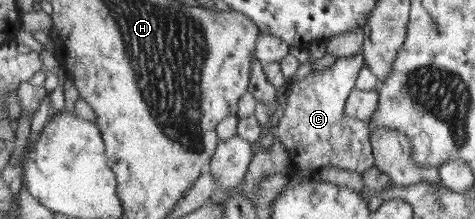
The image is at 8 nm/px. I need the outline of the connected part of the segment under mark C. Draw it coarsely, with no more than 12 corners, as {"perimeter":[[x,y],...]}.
{"perimeter":[[365,53],[290,83],[275,132],[313,174],[375,166],[347,115]]}

